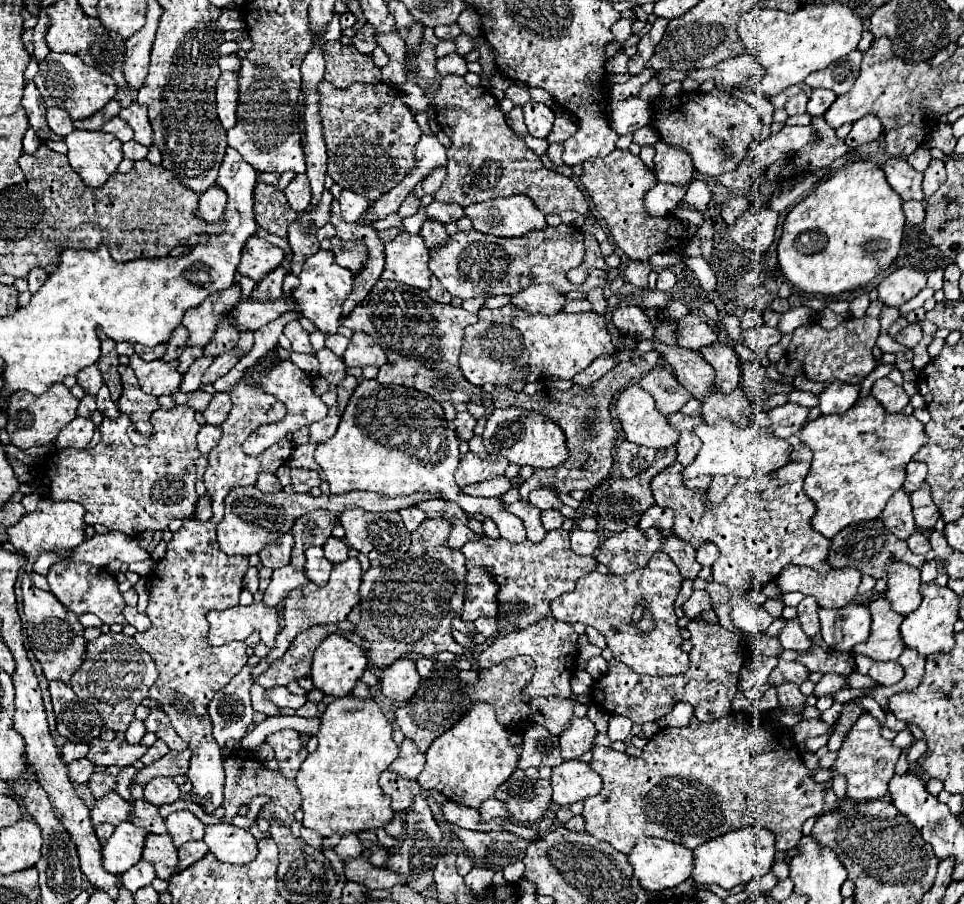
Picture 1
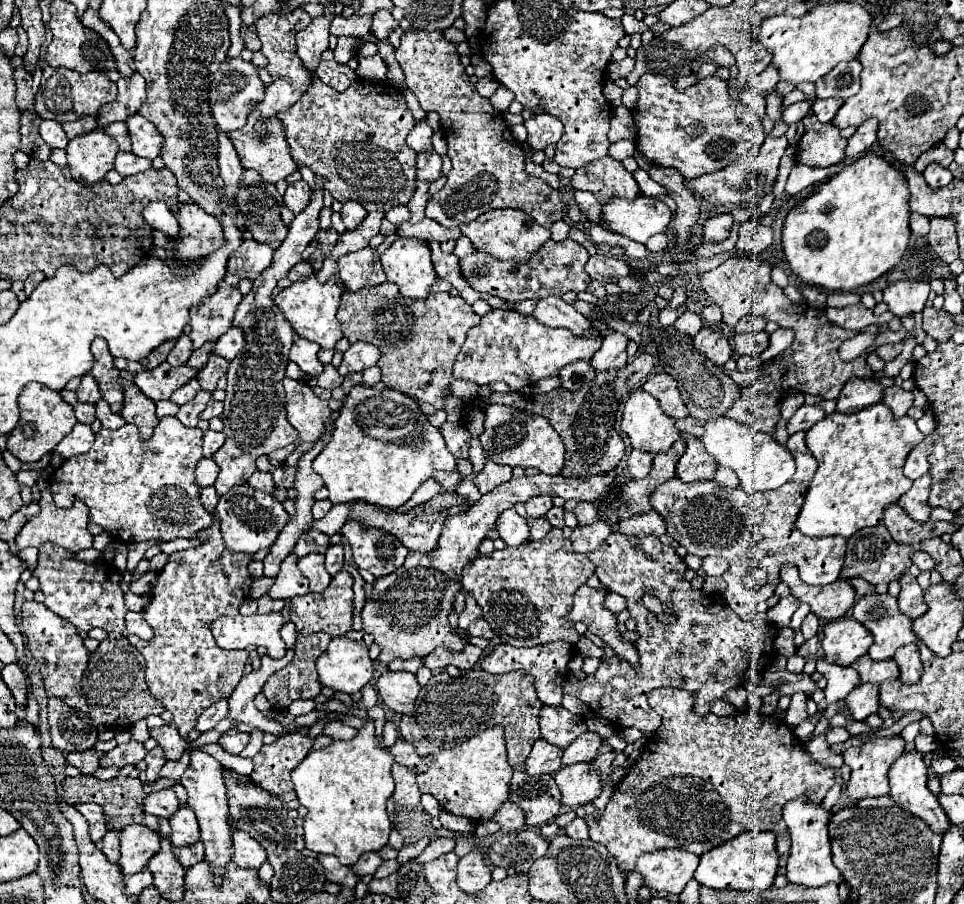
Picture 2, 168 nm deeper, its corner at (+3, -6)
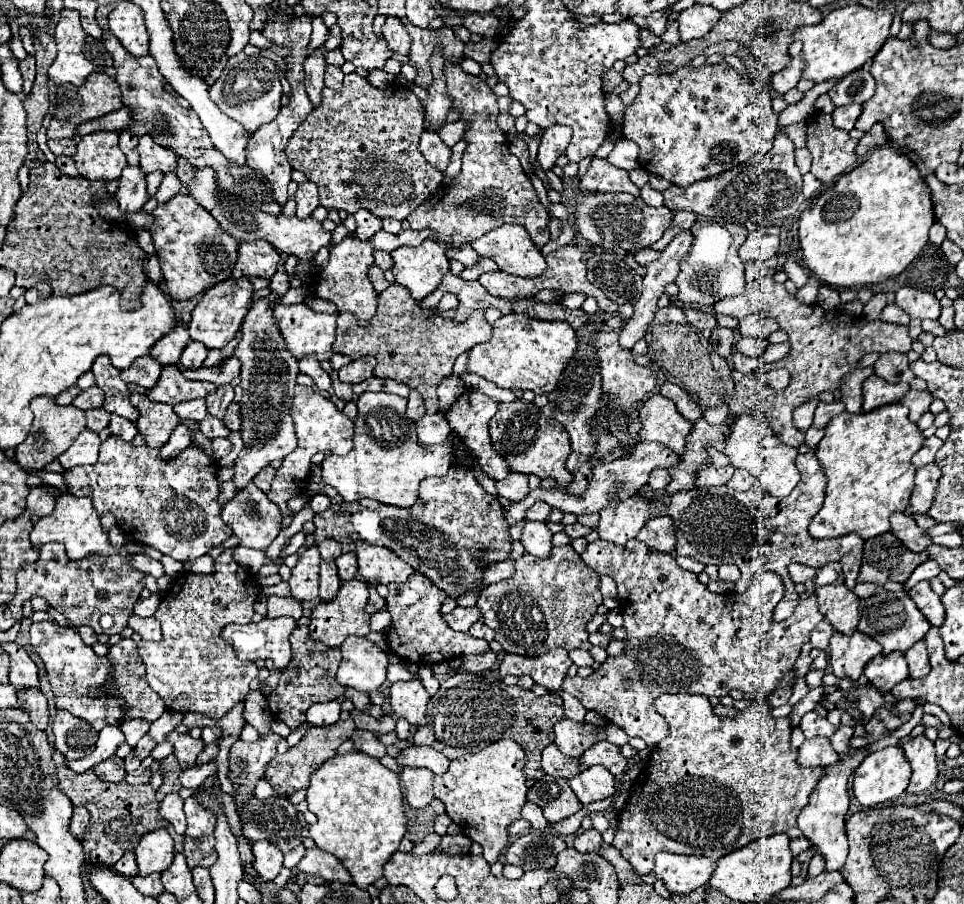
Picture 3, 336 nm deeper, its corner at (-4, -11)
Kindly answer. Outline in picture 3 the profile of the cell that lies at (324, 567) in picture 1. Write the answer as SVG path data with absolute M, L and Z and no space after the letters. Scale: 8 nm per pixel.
M322 561L320 565L320 599L332 601L338 595L340 589L340 577L336 573L334 561Z

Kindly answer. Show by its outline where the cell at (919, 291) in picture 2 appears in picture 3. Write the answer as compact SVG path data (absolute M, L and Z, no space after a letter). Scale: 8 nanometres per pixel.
M902 287L896 291L896 305L902 307L912 319L938 319L940 317L940 303L938 299L914 287Z

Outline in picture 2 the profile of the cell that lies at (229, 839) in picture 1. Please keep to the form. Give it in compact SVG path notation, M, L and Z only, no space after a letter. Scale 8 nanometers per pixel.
M233 830L233 862L239 868L259 868L267 854L261 844L251 838L245 830Z

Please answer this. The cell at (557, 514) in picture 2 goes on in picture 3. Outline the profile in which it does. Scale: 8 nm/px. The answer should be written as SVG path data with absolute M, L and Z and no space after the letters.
M574 523L574 525L566 525L566 527L564 527L564 533L566 533L568 537L572 537L572 539L578 539L578 537L586 537L590 531L592 531L590 527L586 527L586 525L580 525L580 523Z

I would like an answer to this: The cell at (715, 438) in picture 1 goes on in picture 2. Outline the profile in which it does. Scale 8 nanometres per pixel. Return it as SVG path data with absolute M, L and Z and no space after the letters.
M727 416L717 420L707 420L705 434L699 440L703 442L707 454L711 454L719 466L731 468L737 474L741 488L745 488L747 492L775 490L795 474L793 454L785 446L781 446L771 434L755 432L747 424L731 420Z

